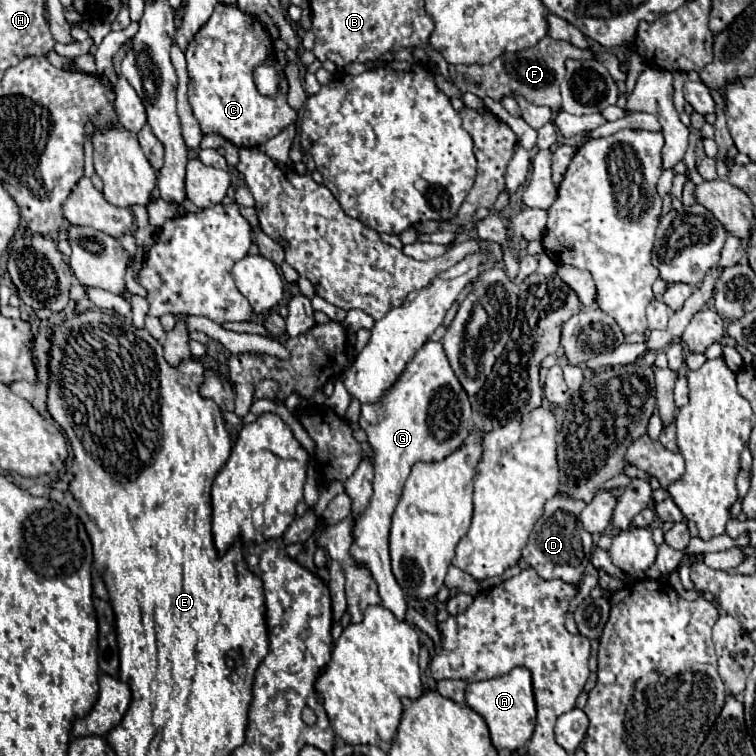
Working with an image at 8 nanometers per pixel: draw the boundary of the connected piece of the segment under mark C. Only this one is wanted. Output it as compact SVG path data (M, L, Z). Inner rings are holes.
M221 2L215 6L211 18L199 28L193 42L189 42L185 50L187 72L189 72L189 104L203 134L219 134L225 140L233 142L237 148L249 148L271 140L281 130L297 122L297 110L289 108L287 104L287 90L289 90L287 78L281 78L275 96L263 96L253 82L255 68L267 62L271 50L273 50L271 36L267 28L259 22L259 18L241 12L237 6L229 6Z

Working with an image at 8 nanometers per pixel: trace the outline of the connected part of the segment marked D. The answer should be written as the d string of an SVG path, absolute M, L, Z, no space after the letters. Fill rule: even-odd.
M557 494L555 498L551 498L545 504L545 510L541 514L541 518L537 520L527 546L523 548L523 558L525 562L537 570L537 574L545 580L551 578L563 578L565 582L579 582L585 566L589 564L589 556L591 556L591 548L593 548L593 540L591 534L587 530L583 530L583 526L577 520L577 514L581 514L583 510L583 502L575 502L571 498L567 498L565 494Z

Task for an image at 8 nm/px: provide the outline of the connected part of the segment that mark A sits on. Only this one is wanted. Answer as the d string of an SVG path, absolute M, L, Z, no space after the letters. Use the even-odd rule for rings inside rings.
M513 668L499 678L469 682L465 690L465 702L485 718L491 730L491 742L497 750L517 750L529 742L535 730L535 700L531 672L527 668Z

